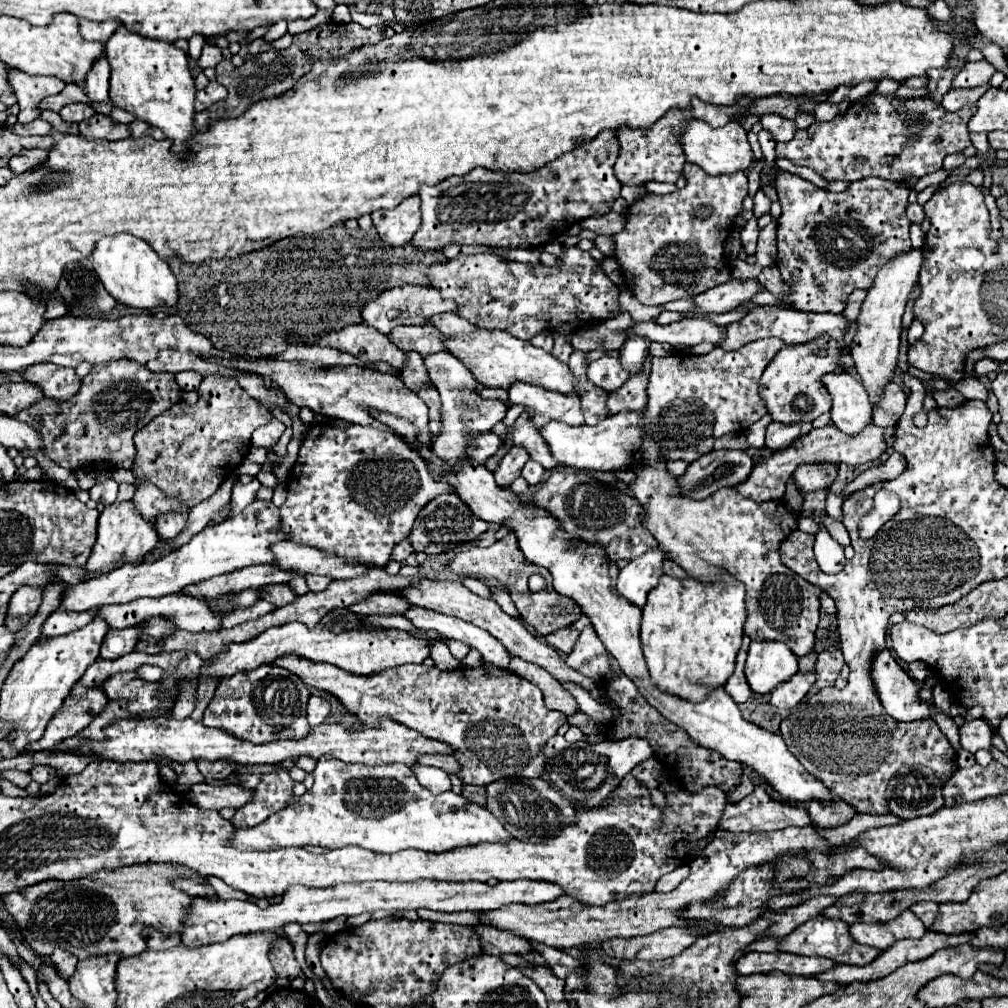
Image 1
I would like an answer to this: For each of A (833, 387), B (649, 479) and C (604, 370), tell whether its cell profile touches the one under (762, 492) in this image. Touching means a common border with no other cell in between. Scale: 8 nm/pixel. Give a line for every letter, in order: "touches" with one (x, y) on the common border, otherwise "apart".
A: touches (847, 433)
B: touches (753, 499)
C: apart

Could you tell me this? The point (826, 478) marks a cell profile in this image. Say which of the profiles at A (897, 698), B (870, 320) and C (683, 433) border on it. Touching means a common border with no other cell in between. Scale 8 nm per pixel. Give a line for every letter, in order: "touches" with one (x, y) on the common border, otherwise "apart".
A: apart
B: apart
C: apart

